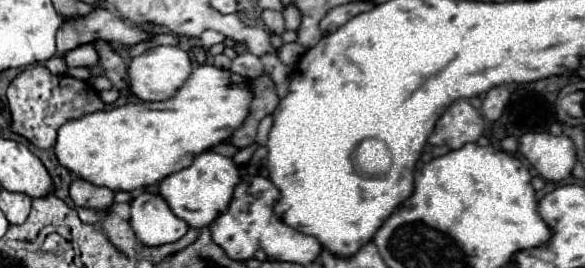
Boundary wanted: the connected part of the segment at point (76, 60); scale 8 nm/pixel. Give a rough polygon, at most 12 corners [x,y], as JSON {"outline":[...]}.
{"outline":[[86,44],[64,54],[68,67],[93,67],[98,52]]}

